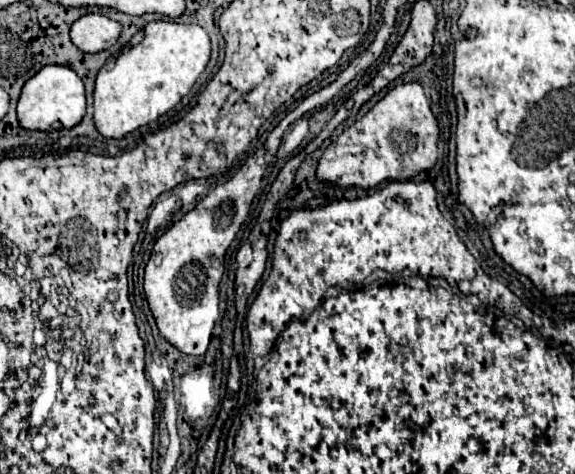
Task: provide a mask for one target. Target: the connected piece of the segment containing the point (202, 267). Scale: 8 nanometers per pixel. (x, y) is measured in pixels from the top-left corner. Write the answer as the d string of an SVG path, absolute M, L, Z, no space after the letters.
M355 67L345 69L331 85L309 95L303 103L299 103L285 119L271 131L265 145L255 151L253 157L245 161L245 165L223 185L213 187L203 201L195 205L193 211L185 213L173 227L169 227L155 243L153 253L145 265L145 297L149 309L157 321L159 333L179 351L187 355L203 355L209 347L213 325L219 317L219 281L223 277L223 257L235 239L237 231L245 223L253 197L261 189L261 179L267 169L267 157L275 155L281 143L285 129L299 119L301 115L313 111L315 107L330 102L339 91L355 77Z

